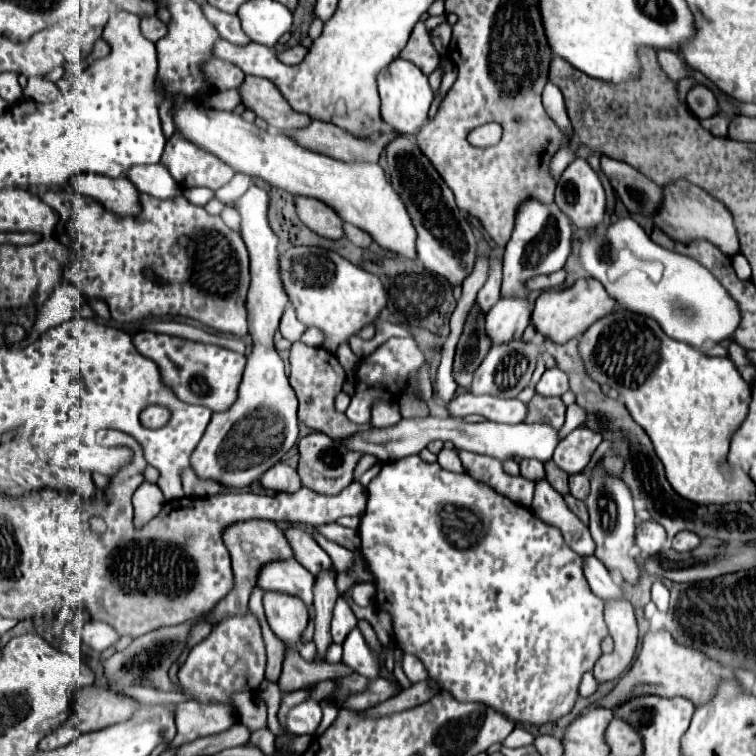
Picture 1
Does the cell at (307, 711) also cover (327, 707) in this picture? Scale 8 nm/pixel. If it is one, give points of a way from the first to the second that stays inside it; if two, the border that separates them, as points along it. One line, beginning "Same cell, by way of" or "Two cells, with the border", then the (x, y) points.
Two cells, with the border (314, 736), (317, 728), (320, 726), (323, 717), (323, 711), (319, 702)

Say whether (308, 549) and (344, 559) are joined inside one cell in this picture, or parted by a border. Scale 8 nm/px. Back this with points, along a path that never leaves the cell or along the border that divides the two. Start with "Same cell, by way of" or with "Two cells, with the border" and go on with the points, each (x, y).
Two cells, with the border (314, 532), (315, 541), (328, 553), (330, 560), (334, 563), (335, 573)

